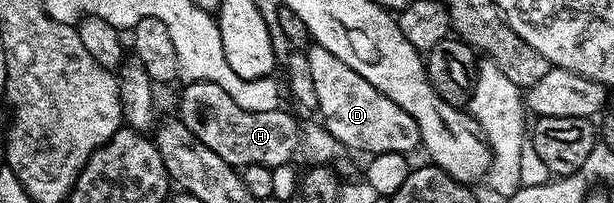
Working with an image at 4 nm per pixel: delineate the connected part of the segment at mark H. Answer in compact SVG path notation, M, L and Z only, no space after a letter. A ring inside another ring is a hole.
M191 81L178 102L178 118L220 158L237 168L266 165L269 168L291 163L298 152L298 120L285 109L246 111L215 83Z

